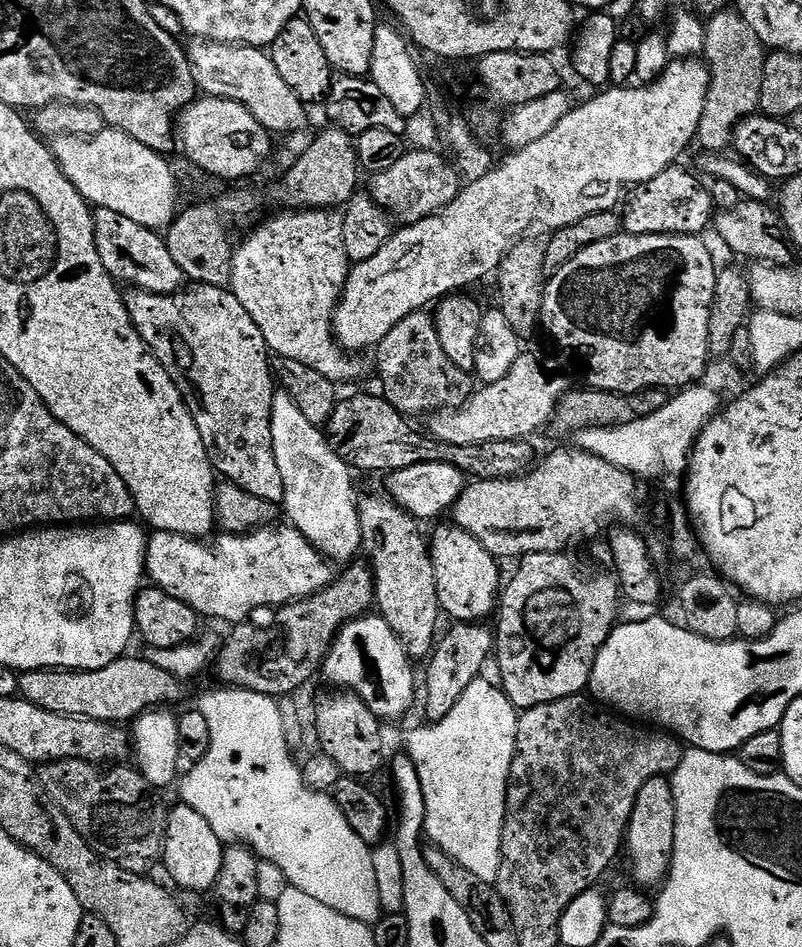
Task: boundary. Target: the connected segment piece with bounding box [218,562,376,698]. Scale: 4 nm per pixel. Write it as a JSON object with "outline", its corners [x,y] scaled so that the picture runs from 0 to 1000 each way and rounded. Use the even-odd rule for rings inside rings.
{"outline":[[[444,593],[433,602],[423,605],[421,611],[410,617],[403,625],[393,629],[384,629],[379,634],[369,634],[365,638],[353,639],[348,643],[349,667],[339,672],[334,663],[318,663],[314,657],[296,659],[288,664],[284,677],[279,680],[279,690],[273,690],[274,714],[281,723],[291,727],[305,727],[322,733],[332,733],[340,737],[359,737],[373,729],[378,722],[388,720],[400,709],[404,696],[409,694],[409,687],[414,685],[414,679],[419,671],[424,668],[429,660],[439,655],[448,655],[450,650],[458,650],[465,645],[469,636],[469,615],[464,610],[460,597],[454,593]]]}

